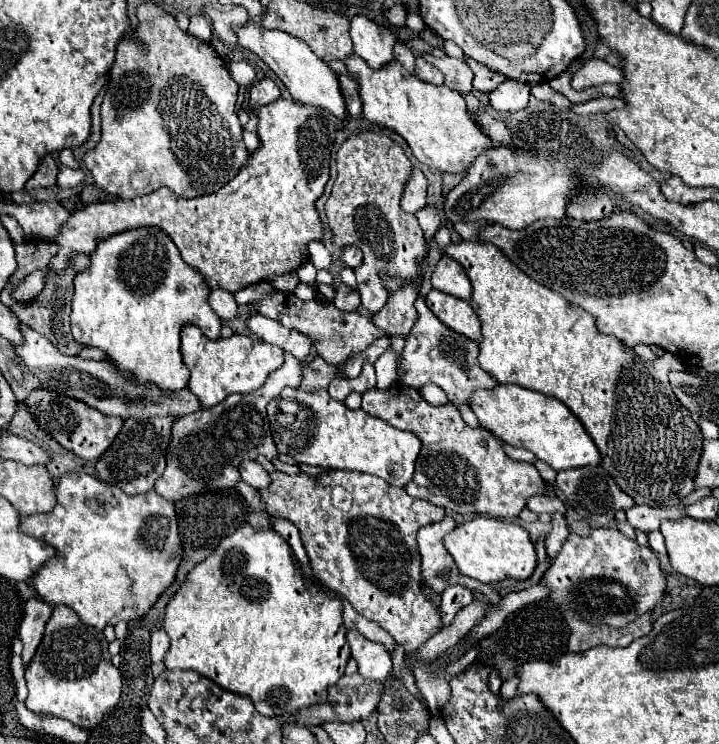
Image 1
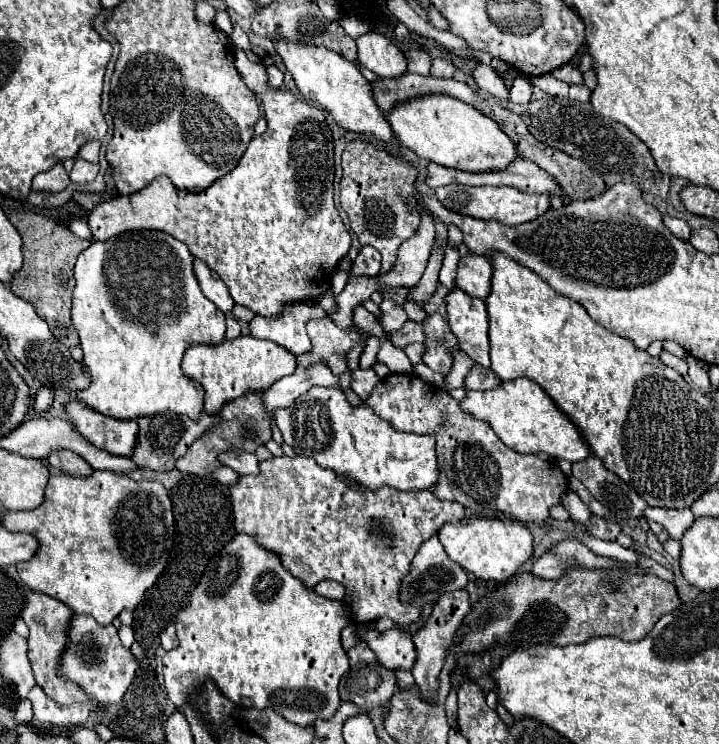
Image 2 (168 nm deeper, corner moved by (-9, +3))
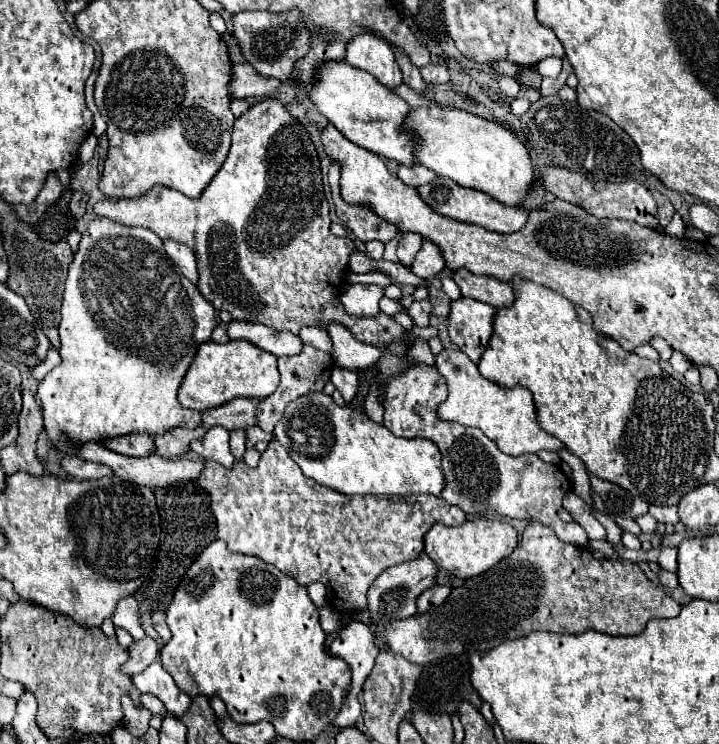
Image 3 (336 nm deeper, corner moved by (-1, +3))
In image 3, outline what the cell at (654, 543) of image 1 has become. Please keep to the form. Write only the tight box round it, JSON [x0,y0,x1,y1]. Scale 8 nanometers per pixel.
[659,547,677,573]

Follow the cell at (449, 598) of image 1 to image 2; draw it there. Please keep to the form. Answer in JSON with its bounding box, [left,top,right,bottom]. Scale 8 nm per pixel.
[413,589,469,701]

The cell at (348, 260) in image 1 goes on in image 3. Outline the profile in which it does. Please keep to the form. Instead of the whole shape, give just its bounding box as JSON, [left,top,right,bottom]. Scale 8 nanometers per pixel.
[365,241,383,261]

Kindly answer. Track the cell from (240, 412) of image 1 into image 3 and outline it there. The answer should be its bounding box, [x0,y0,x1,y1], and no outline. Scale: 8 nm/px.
[229,429,247,459]

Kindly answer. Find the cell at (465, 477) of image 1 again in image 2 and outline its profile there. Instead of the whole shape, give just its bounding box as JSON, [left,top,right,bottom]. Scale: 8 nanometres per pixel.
[367,373,567,523]

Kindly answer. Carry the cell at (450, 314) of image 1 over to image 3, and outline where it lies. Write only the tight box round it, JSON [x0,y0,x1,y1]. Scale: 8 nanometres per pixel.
[447,297,495,363]

